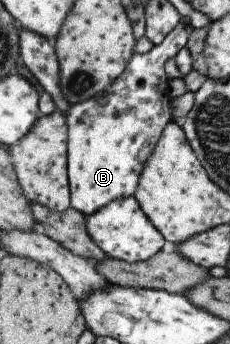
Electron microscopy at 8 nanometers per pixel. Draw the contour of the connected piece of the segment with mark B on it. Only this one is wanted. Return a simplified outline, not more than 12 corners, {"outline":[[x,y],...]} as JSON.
{"outline":[[189,19],[68,106],[69,207],[134,193],[172,120],[163,62]]}

